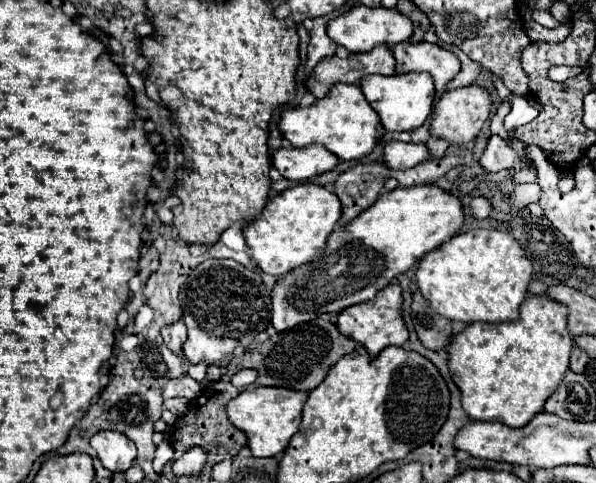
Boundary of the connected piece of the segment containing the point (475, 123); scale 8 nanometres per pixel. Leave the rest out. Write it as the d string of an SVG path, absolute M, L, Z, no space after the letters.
M467 85L467 87L461 87L461 89L445 91L439 97L439 101L435 103L429 133L433 137L447 139L449 143L457 143L457 145L469 143L479 135L483 123L487 121L489 111L491 111L491 103L493 103L491 95L487 91L483 91L481 87L477 87L477 85Z

